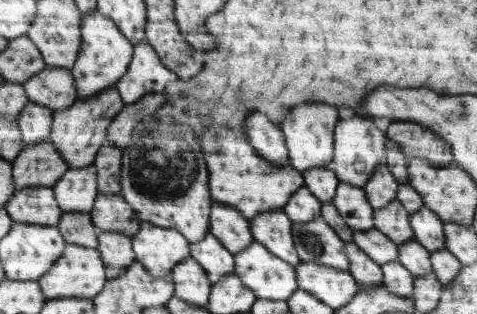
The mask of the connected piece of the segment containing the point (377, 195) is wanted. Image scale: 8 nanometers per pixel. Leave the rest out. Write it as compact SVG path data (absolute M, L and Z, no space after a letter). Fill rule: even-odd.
M381 164L362 188L367 194L368 201L373 209L377 209L384 208L391 200L396 199L400 183L396 180L396 176L388 168L388 165Z

